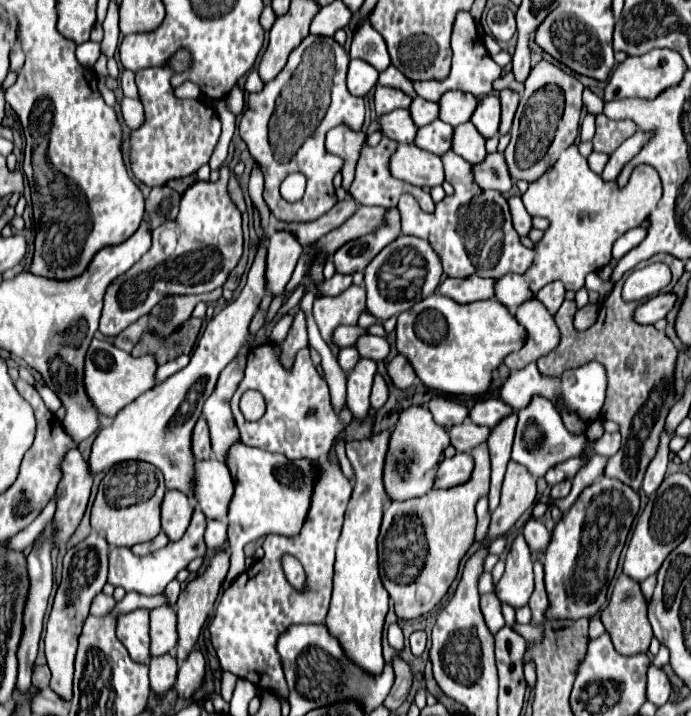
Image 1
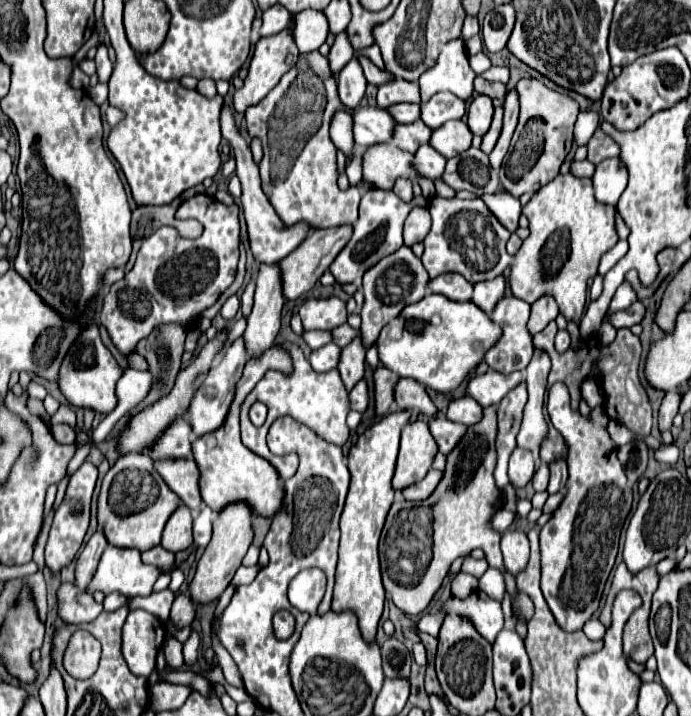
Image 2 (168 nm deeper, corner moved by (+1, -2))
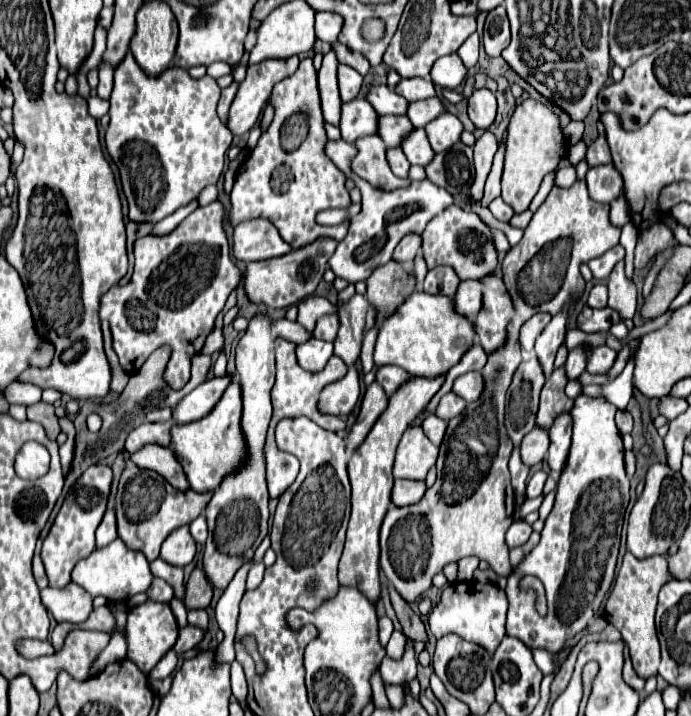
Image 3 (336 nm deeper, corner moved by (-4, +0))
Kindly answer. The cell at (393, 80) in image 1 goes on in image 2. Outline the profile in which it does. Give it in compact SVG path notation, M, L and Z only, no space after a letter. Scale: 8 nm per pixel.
M355 55L355 59L361 63L363 73L365 73L365 79L367 79L369 83L373 83L373 85L383 85L383 83L387 83L387 81L393 79L387 71L377 69L377 67L367 59L367 57L363 57L363 55Z

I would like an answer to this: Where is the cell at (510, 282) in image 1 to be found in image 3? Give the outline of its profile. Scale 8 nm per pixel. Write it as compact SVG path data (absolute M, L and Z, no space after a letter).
M474 279L462 281L458 287L458 293L454 295L454 305L456 305L458 313L474 319L476 313L480 311L480 305L482 305L480 281L474 281Z

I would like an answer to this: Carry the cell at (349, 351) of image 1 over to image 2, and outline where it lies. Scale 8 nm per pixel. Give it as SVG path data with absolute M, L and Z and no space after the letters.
M327 343L319 349L315 349L311 355L309 355L309 363L313 367L313 371L317 373L327 373L331 369L337 367L339 363L339 347L335 347L335 343Z

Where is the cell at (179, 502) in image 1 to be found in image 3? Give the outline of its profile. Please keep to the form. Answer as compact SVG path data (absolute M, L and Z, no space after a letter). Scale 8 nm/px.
M188 525L176 529L162 545L162 553L160 557L170 563L170 565L178 565L184 567L188 565L196 555L196 541L192 541L192 535L188 533Z

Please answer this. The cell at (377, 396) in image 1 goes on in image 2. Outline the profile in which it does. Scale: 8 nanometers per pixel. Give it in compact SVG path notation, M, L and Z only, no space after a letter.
M361 379L351 391L349 391L349 409L363 413L369 403L369 393L367 393L367 383Z

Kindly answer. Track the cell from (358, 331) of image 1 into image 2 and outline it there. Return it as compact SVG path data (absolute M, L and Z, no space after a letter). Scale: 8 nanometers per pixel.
M303 331L301 337L303 337L303 341L305 341L311 349L315 349L315 347L331 341L331 333L329 333L329 331Z

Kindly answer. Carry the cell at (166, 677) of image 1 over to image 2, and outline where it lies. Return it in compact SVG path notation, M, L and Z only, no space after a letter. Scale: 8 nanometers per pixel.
M171 637L171 639L165 641L163 651L165 651L165 657L167 657L167 665L171 669L183 665L183 643L179 643L175 637Z

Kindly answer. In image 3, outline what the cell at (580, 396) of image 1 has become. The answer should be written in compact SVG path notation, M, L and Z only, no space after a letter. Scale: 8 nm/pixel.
M466 373L454 381L452 391L466 399L468 403L478 401L480 393L484 393L484 377L482 373Z

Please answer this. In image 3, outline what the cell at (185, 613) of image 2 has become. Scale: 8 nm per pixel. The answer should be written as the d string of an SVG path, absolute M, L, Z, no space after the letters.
M194 569L188 583L186 583L186 593L184 593L184 603L186 609L206 609L212 599L212 585L208 583L204 571Z

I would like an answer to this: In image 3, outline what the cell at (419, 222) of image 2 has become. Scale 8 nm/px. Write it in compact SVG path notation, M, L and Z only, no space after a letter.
M408 233L408 237L404 237L394 249L394 259L404 261L404 265L410 265L418 251L420 251L420 235Z

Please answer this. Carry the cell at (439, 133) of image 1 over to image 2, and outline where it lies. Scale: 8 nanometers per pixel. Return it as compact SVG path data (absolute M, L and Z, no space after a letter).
M417 119L407 125L395 125L391 143L401 151L415 153L415 147L429 143L429 137L431 137L431 129L421 119Z

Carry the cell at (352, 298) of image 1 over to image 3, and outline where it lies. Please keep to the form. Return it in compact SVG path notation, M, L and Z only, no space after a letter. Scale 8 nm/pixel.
M308 297L298 303L298 323L302 323L308 331L316 327L316 321L324 317L324 313L336 313L336 305L330 303L326 297Z

